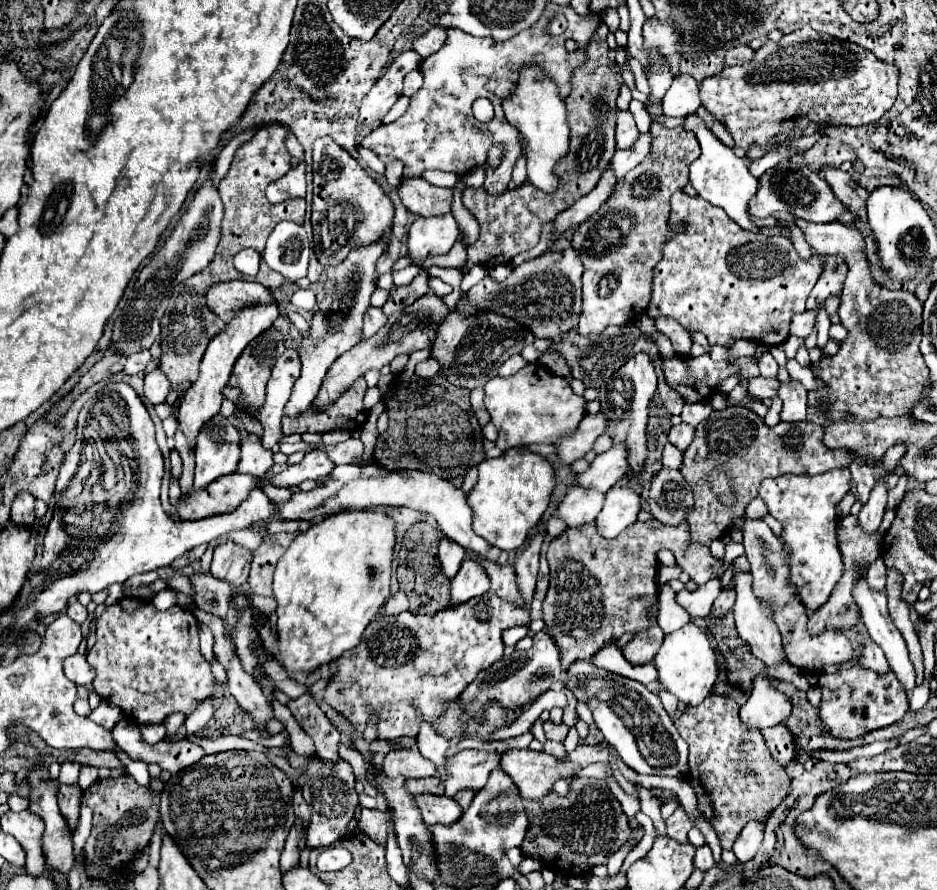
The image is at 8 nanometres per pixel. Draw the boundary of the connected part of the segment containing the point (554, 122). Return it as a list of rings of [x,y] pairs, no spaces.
[[[525,67],[519,75],[515,91],[503,103],[503,111],[507,121],[515,125],[515,129],[527,137],[529,141],[529,161],[527,161],[527,179],[541,191],[553,193],[557,189],[557,179],[553,177],[555,163],[567,155],[569,149],[569,127],[565,121],[565,103],[559,97],[557,85],[551,77],[545,75],[539,67]]]

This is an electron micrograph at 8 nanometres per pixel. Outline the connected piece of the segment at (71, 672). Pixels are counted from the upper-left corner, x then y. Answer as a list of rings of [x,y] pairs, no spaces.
[[[77,653],[77,655],[67,657],[67,661],[65,661],[65,675],[67,675],[73,683],[77,683],[77,685],[91,687],[93,679],[95,679],[95,669],[87,663],[85,655]]]

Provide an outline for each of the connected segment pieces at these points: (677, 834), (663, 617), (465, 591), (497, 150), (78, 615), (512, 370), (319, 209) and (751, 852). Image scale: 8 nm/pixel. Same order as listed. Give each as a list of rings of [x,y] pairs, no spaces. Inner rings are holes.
[[[677,807],[675,813],[667,819],[667,835],[677,841],[687,841],[687,833],[695,823],[689,819],[689,815],[683,811],[683,807]]]
[[[663,585],[659,589],[659,617],[657,623],[663,629],[665,635],[681,629],[685,623],[689,623],[689,613],[675,603],[675,591]]]
[[[473,555],[471,559],[463,561],[459,573],[455,575],[455,579],[451,583],[451,597],[453,597],[451,603],[455,605],[455,603],[469,601],[471,597],[479,597],[489,591],[489,585],[491,583],[489,583],[489,577],[487,577],[483,565]]]
[[[491,145],[491,149],[487,151],[487,165],[491,169],[495,169],[501,165],[503,157],[505,157],[505,147],[503,145]]]
[[[73,601],[73,603],[67,607],[67,615],[69,615],[71,619],[75,619],[77,623],[83,623],[83,621],[87,619],[87,609],[85,609],[81,603]]]
[[[513,355],[509,357],[501,367],[499,367],[499,377],[509,377],[509,375],[515,375],[523,365],[527,365],[527,361],[521,357],[521,355]]]
[[[331,137],[313,143],[313,239],[315,255],[321,265],[337,265],[351,251],[351,245],[375,241],[375,237],[391,239],[393,203],[383,187]]]
[[[755,821],[751,825],[747,825],[741,833],[741,837],[735,841],[733,845],[733,853],[737,855],[737,863],[745,865],[747,861],[751,861],[759,849],[763,841],[763,825],[755,825]]]

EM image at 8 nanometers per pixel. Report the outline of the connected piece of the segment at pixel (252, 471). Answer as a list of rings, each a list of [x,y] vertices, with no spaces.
[[[243,433],[243,449],[239,461],[239,473],[263,477],[273,467],[273,453],[261,445],[261,439],[251,433]]]

